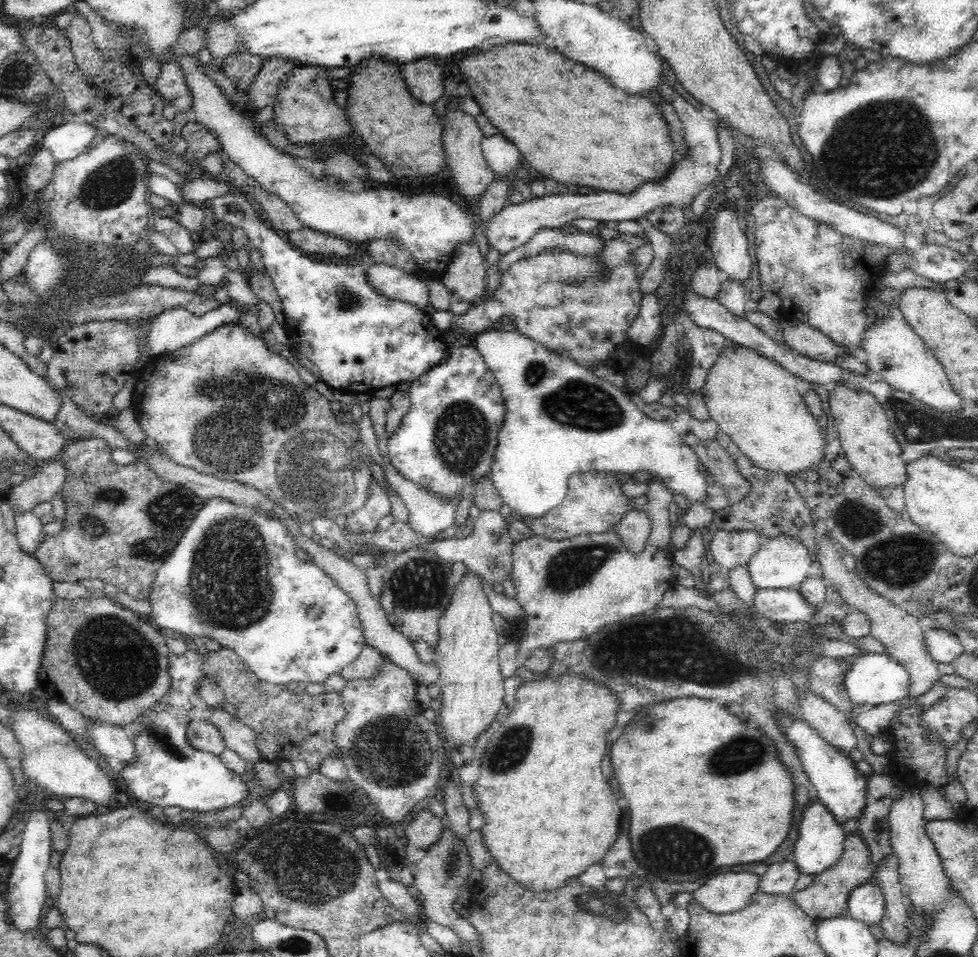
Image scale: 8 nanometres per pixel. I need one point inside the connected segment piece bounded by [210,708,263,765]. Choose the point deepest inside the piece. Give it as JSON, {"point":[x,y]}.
{"point":[240,738]}

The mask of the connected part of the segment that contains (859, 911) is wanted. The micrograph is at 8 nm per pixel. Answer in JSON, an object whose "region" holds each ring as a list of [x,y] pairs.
{"region":[[[868,880],[848,896],[846,913],[867,925],[876,924],[884,912],[884,897],[876,882]]]}

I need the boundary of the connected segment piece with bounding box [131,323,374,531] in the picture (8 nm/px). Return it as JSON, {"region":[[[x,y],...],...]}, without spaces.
{"region":[[[239,323],[220,326],[214,332],[200,336],[192,344],[183,346],[172,354],[152,357],[137,379],[131,407],[137,413],[137,421],[142,430],[156,441],[160,450],[164,450],[164,454],[170,460],[180,466],[192,468],[222,480],[236,481],[256,489],[270,500],[274,507],[278,506],[284,509],[290,520],[299,525],[299,529],[304,523],[313,524],[318,516],[323,516],[334,519],[336,526],[345,531],[348,523],[347,514],[360,511],[368,500],[370,481],[374,479],[369,466],[370,461],[363,458],[363,453],[366,451],[362,448],[362,441],[359,439],[358,421],[338,422],[336,419],[338,413],[332,411],[330,401],[318,393],[314,387],[302,381],[298,374],[298,366],[290,357],[285,352],[276,351],[274,347],[270,348],[261,336],[252,334],[248,328]]]}

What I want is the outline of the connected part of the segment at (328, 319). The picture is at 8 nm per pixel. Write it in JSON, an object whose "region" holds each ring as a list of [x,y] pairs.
{"region":[[[232,192],[211,199],[214,216],[228,222],[236,229],[243,229],[249,236],[249,248],[258,248],[264,259],[267,275],[280,292],[286,312],[286,329],[295,348],[310,358],[320,372],[320,380],[334,390],[348,393],[368,393],[385,386],[406,386],[418,376],[442,362],[446,346],[443,331],[437,330],[431,316],[407,301],[397,301],[377,293],[367,283],[367,276],[360,264],[326,264],[314,262],[294,250],[290,242],[282,242],[278,232],[264,220],[255,203],[244,193]]]}

